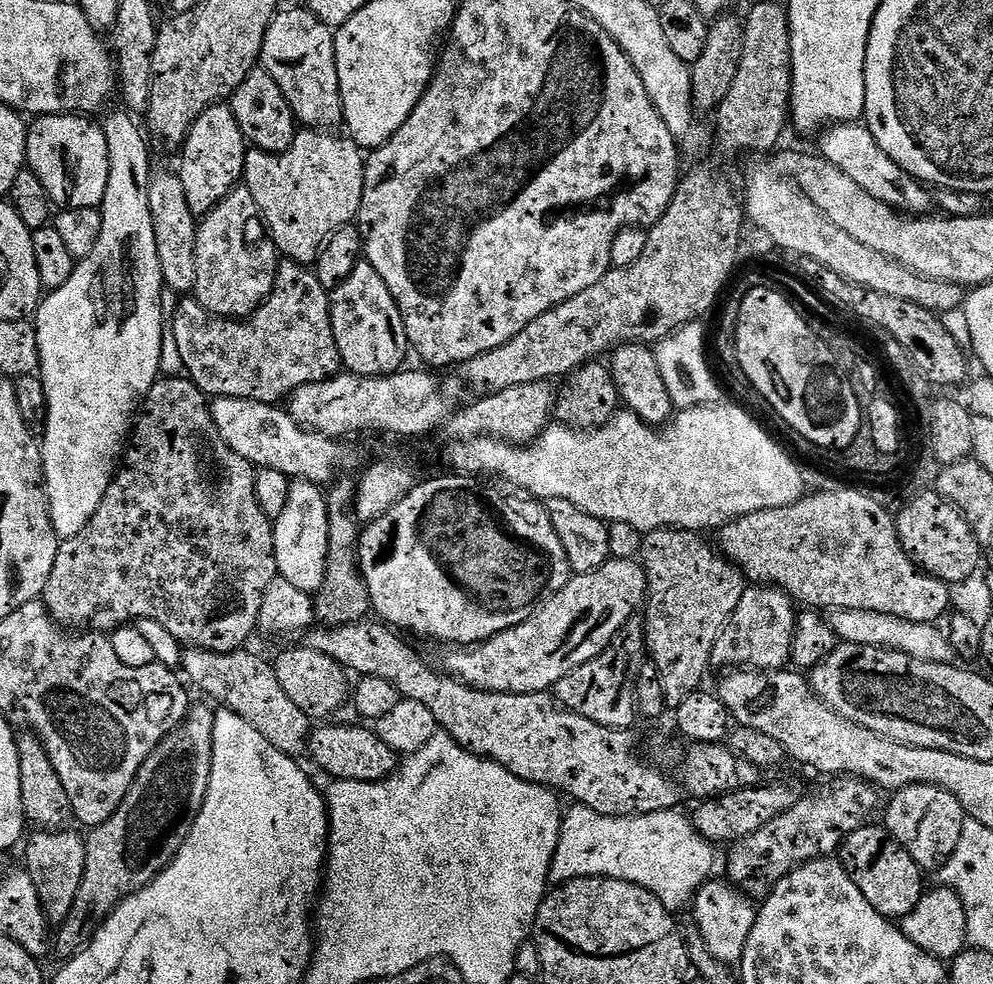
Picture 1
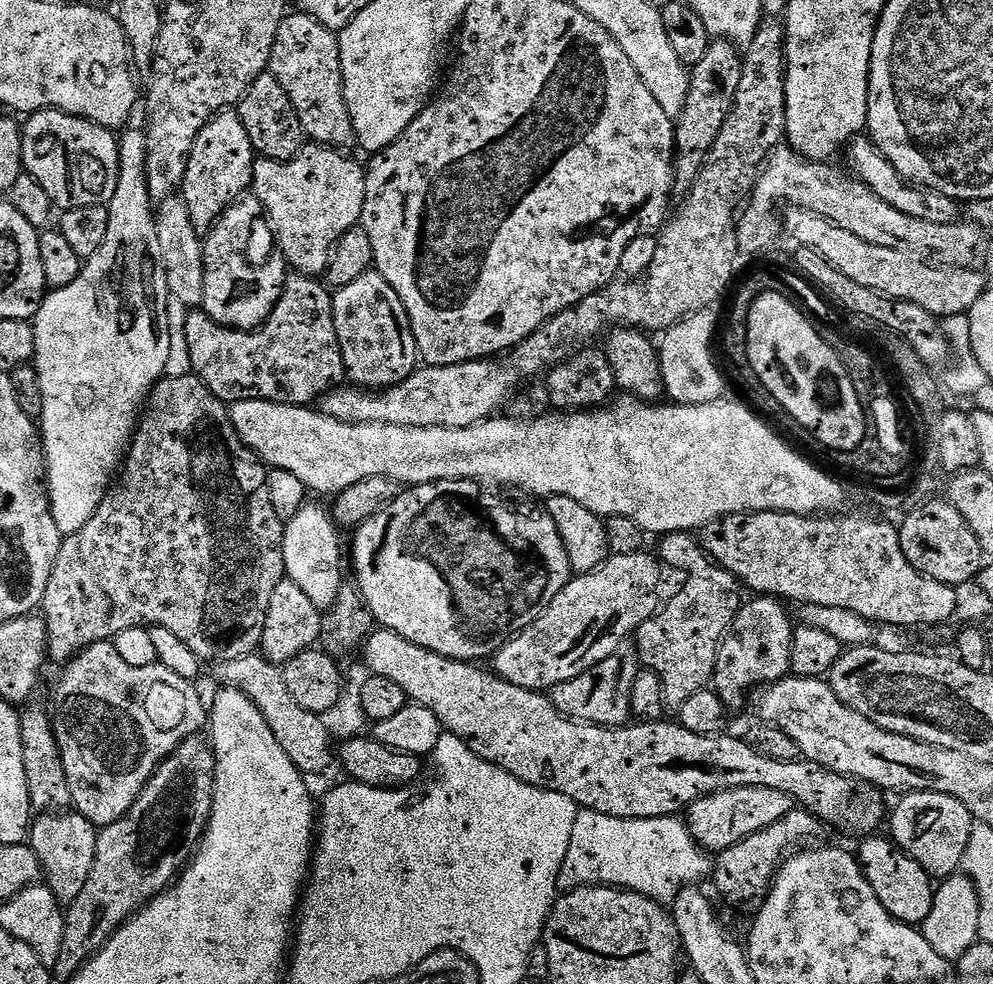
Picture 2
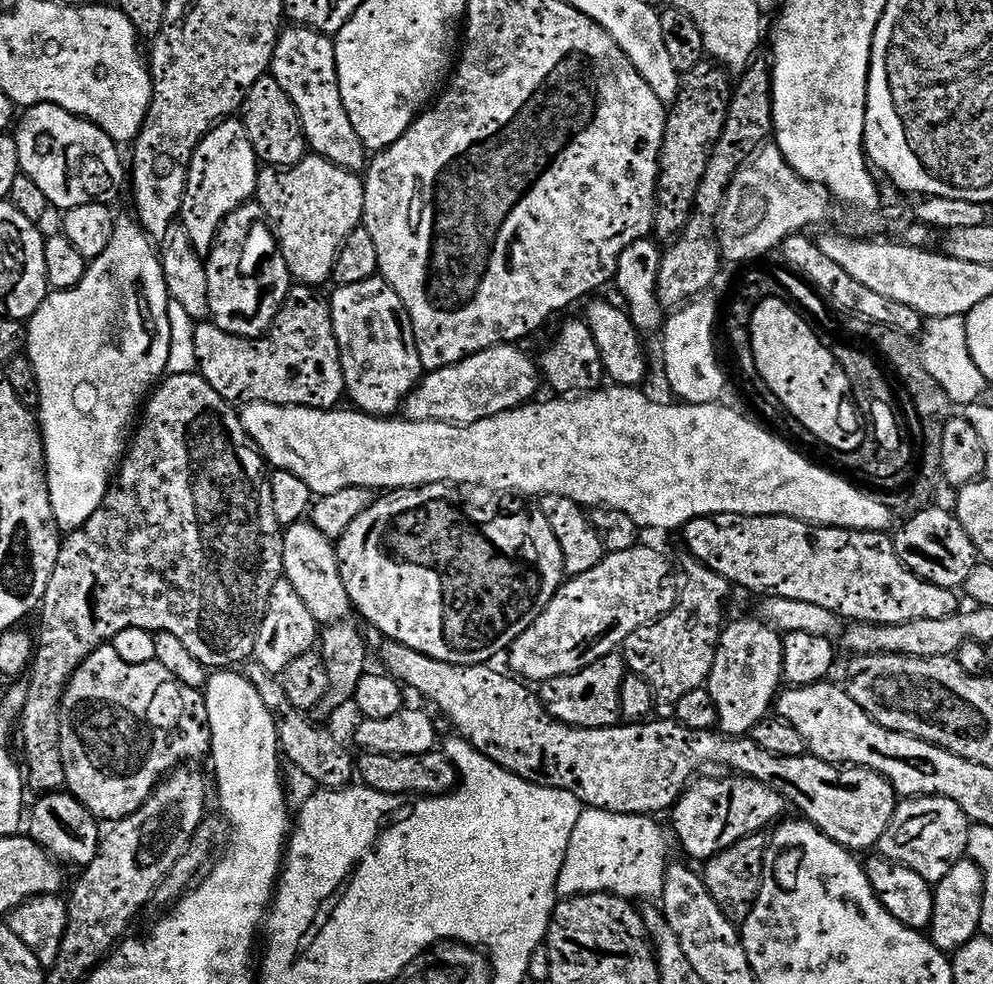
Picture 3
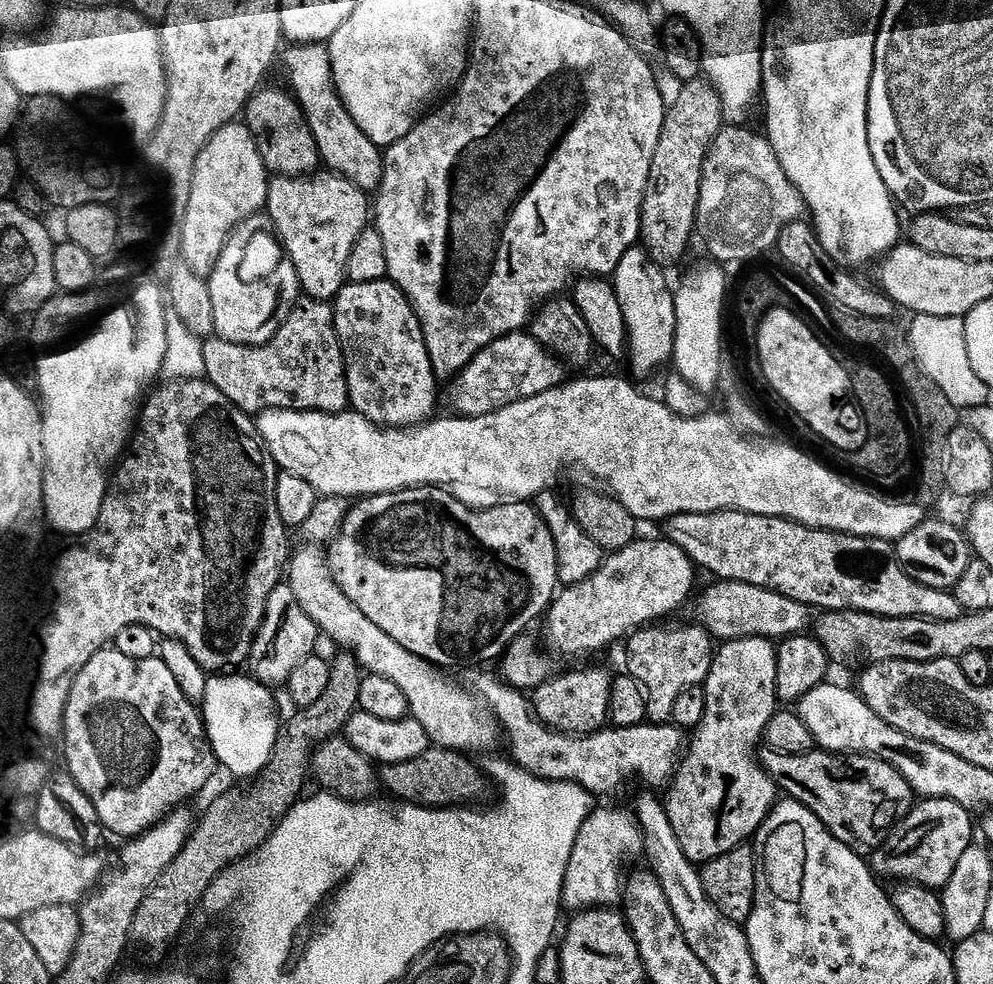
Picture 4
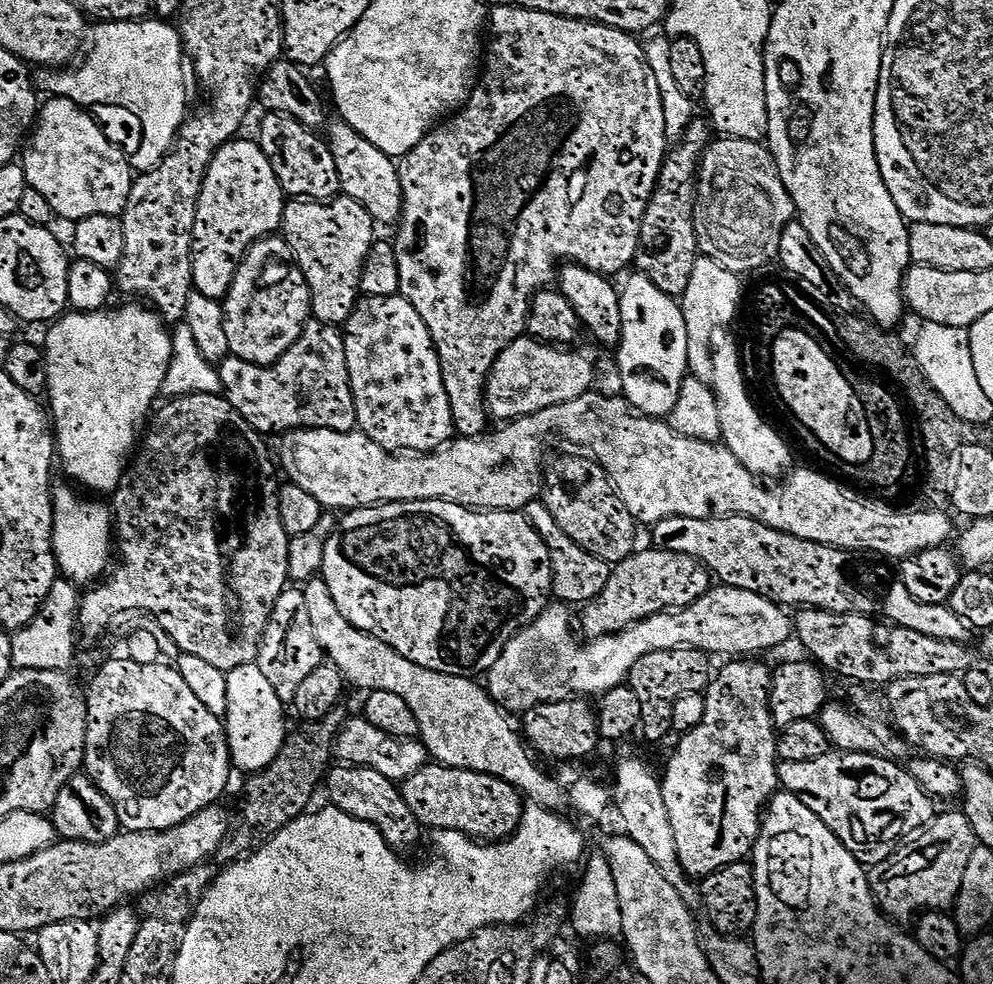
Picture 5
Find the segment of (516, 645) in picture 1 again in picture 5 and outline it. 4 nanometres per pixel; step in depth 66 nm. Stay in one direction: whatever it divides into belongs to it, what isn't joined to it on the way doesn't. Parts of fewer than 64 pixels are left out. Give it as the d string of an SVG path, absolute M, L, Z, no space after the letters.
M666 546L651 547L641 547L619 561L612 568L613 572L611 569L607 573L603 588L581 607L585 608L580 616L578 612L578 624L584 627L585 637L617 633L627 628L633 618L643 617L668 605L685 604L710 587L708 569L690 553L675 552Z

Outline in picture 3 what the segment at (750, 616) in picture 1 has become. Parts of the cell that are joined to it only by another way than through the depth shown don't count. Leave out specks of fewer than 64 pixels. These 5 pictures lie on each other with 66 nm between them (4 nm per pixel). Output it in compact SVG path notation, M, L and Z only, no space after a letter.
M758 620L729 621L720 633L714 666L708 676L708 692L715 698L719 731L728 736L745 736L771 711L782 688L784 642L773 625Z

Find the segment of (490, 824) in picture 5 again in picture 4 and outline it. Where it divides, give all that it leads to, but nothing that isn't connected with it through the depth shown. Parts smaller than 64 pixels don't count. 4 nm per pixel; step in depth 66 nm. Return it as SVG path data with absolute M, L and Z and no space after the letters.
M430 746L418 758L410 758L410 762L386 764L379 769L378 776L384 784L397 796L397 801L406 804L423 804L425 808L455 808L468 806L487 790L490 780L483 771L476 769L475 759L465 753L453 752L450 748Z

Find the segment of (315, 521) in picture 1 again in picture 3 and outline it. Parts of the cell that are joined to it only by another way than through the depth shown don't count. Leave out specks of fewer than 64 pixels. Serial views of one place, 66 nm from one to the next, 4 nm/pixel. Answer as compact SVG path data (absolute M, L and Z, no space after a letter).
M303 520L285 529L283 558L284 576L294 586L294 590L298 590L298 598L306 602L306 610L314 614L317 625L337 624L353 615L352 600L346 594L346 586L342 582L335 543L311 522Z

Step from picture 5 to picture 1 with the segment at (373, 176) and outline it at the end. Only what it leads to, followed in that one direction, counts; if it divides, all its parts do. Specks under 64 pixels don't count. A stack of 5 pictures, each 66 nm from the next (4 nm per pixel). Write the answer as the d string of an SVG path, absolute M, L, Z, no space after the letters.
M307 7L277 11L266 30L260 51L260 64L282 86L286 102L301 125L312 130L336 130L341 127L344 107L338 86L336 38L333 29L322 23Z

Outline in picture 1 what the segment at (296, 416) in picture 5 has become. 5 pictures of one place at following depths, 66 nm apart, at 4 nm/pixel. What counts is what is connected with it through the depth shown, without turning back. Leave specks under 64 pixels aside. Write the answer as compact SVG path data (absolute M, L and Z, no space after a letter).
M284 258L279 261L272 293L255 314L242 320L227 320L206 310L196 299L184 298L174 309L177 320L173 324L171 321L170 332L178 342L187 379L193 380L205 396L246 398L263 404L279 405L287 401L299 387L308 383L322 383L341 374L342 365L330 318L331 305L329 289L318 282L315 271L295 260Z

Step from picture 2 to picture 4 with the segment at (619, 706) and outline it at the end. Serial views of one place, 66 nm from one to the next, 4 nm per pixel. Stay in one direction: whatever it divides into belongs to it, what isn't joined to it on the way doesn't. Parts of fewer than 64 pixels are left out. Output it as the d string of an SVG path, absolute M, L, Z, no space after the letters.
M588 668L585 672L553 675L545 684L539 684L531 693L530 703L542 723L570 736L589 736L609 723L614 676L604 668Z

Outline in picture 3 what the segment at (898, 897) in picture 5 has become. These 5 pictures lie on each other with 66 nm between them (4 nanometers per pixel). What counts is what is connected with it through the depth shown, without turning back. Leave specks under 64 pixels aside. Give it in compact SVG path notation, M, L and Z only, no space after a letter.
M913 796L897 803L894 818L886 834L882 834L878 848L885 857L904 864L935 886L958 861L965 859L969 831L968 815L958 802L945 796Z

